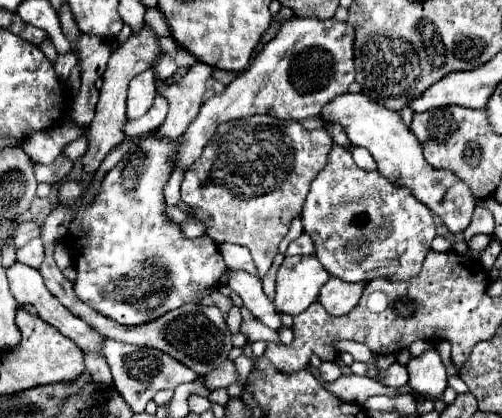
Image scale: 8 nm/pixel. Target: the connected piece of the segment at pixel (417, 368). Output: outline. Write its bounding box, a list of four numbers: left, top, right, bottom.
[405,350,447,400]

